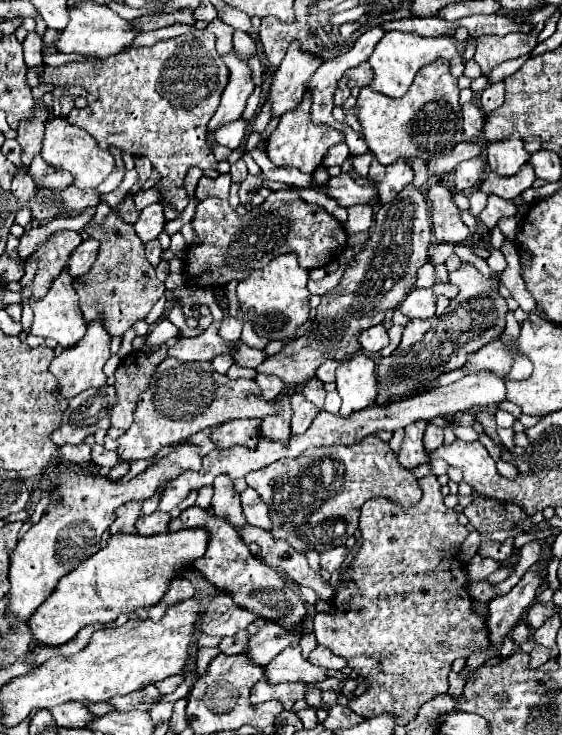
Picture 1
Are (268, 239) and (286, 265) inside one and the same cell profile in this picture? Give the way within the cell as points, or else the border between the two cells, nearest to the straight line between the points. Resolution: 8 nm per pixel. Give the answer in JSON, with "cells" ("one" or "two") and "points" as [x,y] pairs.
{"cells":"two","points":[[238,281],[244,280],[251,271],[263,268],[276,256],[287,253],[296,254],[299,265],[308,271]]}

